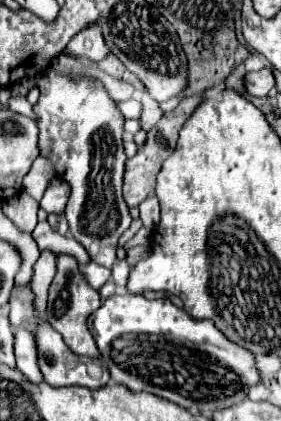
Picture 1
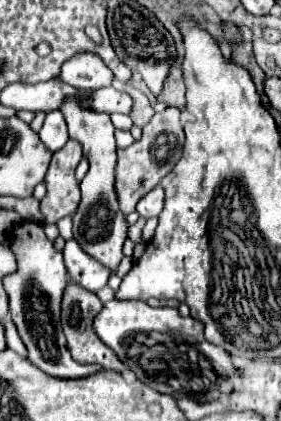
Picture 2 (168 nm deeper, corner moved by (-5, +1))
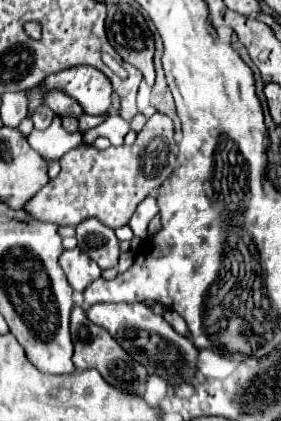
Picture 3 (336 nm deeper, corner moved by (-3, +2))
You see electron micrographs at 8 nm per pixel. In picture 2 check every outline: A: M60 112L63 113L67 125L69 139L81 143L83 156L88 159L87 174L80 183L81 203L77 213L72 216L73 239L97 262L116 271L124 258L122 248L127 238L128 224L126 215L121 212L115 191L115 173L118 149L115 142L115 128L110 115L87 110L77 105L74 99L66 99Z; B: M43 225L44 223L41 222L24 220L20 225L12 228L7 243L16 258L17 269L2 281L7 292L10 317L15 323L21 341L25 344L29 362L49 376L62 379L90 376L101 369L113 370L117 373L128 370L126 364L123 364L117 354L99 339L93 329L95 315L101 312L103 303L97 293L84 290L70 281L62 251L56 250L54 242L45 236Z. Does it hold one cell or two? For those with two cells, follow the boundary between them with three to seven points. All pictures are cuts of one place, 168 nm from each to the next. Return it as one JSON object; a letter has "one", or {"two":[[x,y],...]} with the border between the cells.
{"A":"one","B":{"two":[[69,280],[63,290],[59,319],[66,345],[77,361],[97,364],[101,368]]}}

